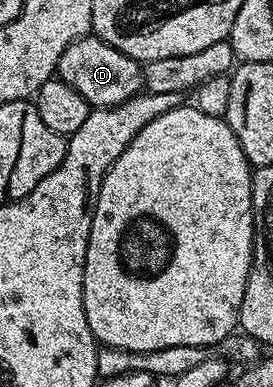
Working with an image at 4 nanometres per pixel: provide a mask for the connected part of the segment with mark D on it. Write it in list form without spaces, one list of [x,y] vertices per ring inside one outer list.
[[[85,37],[68,46],[66,53],[62,53],[56,70],[59,79],[78,89],[78,93],[86,97],[88,106],[92,109],[113,107],[132,99],[142,91],[141,64],[126,53],[114,49],[106,41],[95,37]]]

